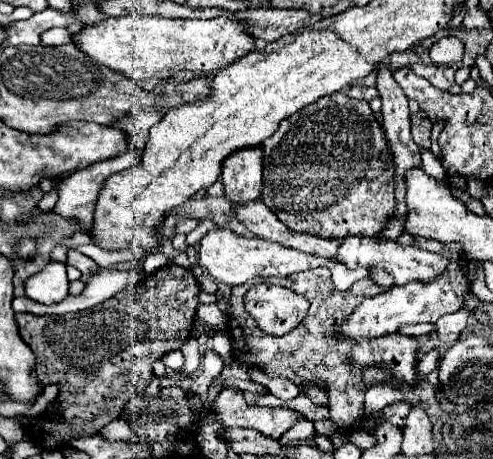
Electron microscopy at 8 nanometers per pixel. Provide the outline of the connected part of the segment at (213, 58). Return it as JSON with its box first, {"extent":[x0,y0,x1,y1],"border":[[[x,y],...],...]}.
{"extent":[75,16,257,90],"border":[[[125,16],[125,18],[107,18],[95,26],[83,26],[75,34],[75,44],[91,56],[95,62],[103,66],[111,66],[111,70],[123,72],[127,78],[141,82],[147,90],[155,88],[159,82],[169,80],[175,70],[189,70],[195,76],[209,76],[227,64],[239,60],[241,56],[257,50],[255,38],[247,32],[241,22],[231,22],[227,16],[211,18],[211,20],[169,20],[157,16]]]}

